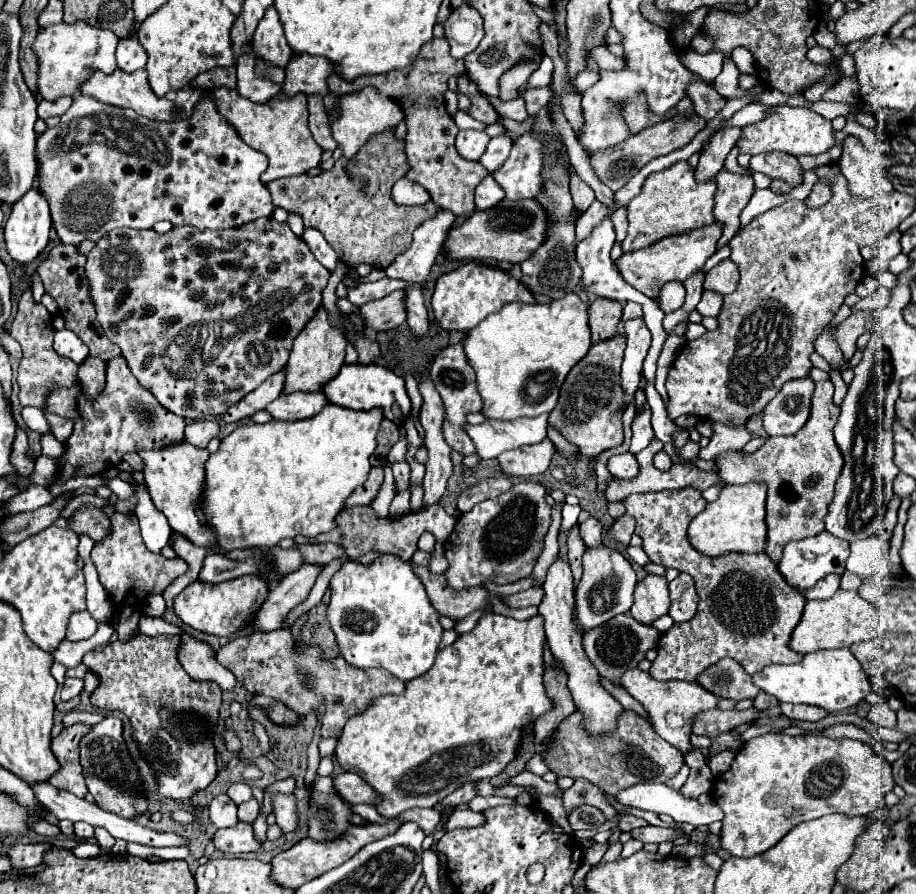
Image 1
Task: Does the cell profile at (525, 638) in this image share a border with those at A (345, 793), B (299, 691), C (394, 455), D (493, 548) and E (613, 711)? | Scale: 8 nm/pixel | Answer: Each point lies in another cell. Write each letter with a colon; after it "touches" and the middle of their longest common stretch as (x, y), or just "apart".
A: touches (368, 784)
B: touches (369, 704)
C: apart
D: apart
E: touches (543, 625)

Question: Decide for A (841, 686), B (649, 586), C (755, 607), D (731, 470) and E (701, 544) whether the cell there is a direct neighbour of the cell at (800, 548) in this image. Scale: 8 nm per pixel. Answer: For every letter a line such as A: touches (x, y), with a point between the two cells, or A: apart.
A: apart
B: apart
C: touches (785, 580)
D: touches (797, 538)
E: apart

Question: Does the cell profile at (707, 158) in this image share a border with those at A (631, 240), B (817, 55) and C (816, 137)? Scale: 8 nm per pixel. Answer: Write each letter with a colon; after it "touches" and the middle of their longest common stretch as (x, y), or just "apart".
A: touches (698, 181)
B: apart
C: touches (739, 138)

